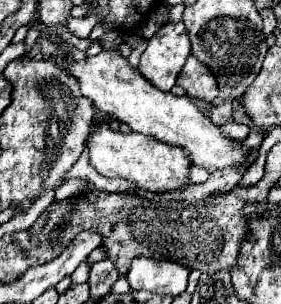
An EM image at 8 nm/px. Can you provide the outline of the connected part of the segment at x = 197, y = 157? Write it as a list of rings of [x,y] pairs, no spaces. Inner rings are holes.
[[[103,50],[97,56],[79,62],[69,62],[67,66],[63,66],[63,70],[79,82],[81,94],[89,98],[97,110],[117,118],[119,122],[129,124],[135,132],[183,148],[195,166],[201,166],[209,172],[239,164],[251,150],[245,146],[237,146],[235,140],[225,138],[219,126],[215,126],[207,116],[201,116],[199,106],[187,96],[179,98],[171,92],[161,92],[159,88],[155,88],[149,80],[145,80],[139,74],[137,68],[131,68],[129,62],[117,50]]]

